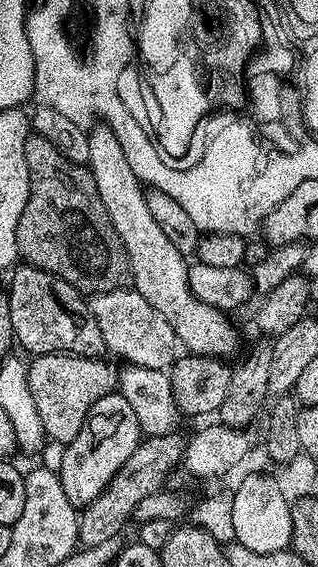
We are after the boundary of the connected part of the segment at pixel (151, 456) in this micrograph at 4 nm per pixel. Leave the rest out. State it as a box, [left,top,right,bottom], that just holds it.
[79,433,185,547]

